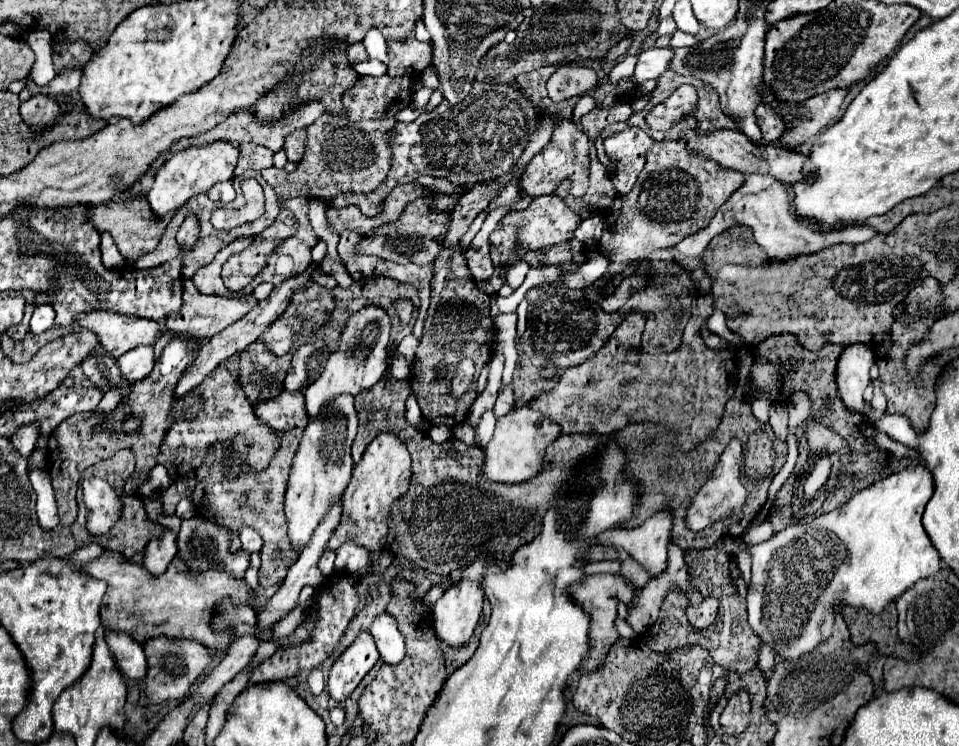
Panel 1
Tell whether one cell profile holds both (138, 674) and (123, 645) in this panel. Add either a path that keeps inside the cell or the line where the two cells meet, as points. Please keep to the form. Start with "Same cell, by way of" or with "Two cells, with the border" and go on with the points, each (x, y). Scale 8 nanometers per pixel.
Same cell, by way of (137, 656)

